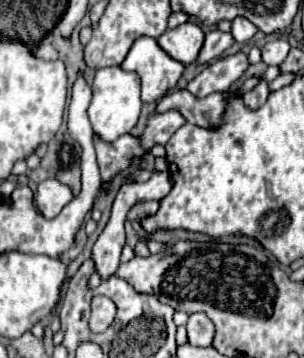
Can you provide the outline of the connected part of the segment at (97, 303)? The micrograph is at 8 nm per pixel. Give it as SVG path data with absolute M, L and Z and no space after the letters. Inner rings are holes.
M94 297L91 302L90 329L94 333L102 333L114 323L117 308L107 297Z

